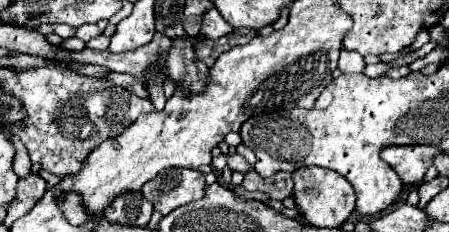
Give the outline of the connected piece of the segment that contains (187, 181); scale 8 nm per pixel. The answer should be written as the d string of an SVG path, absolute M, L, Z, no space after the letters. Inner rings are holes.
M195 169L161 171L157 179L143 185L141 193L153 203L155 211L167 215L173 209L197 201L205 195L205 175Z

